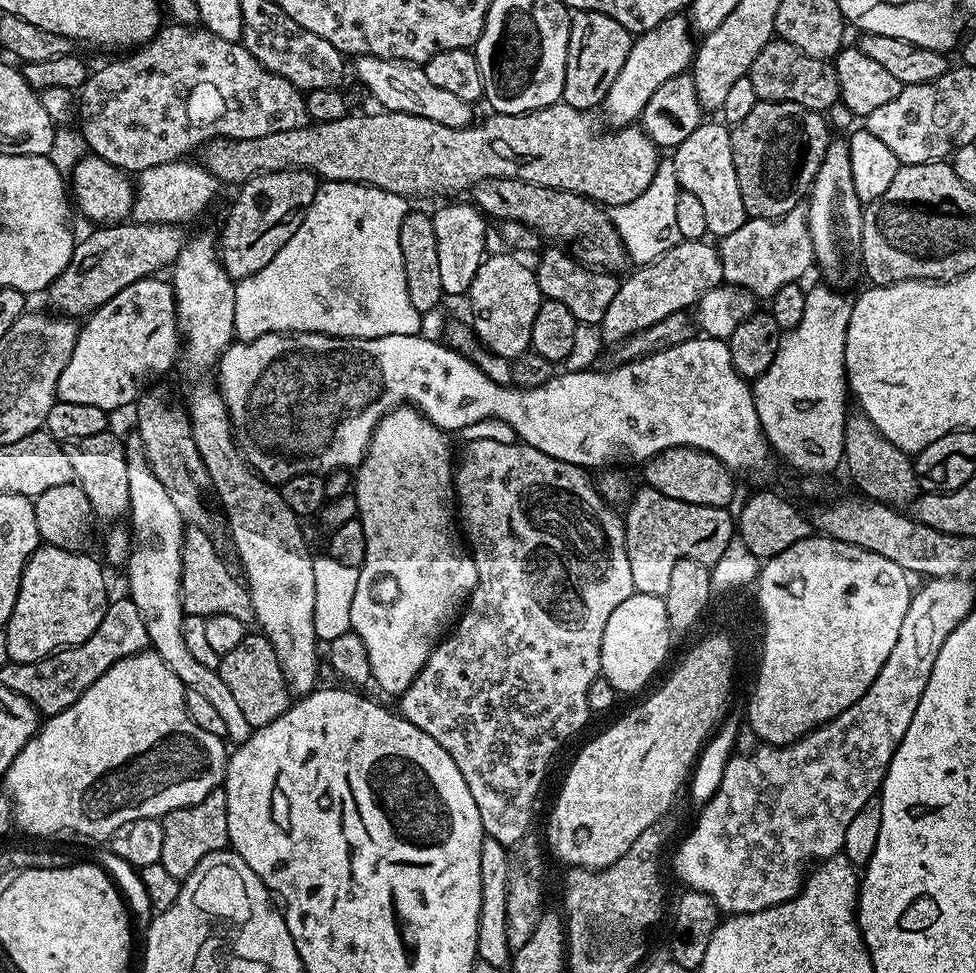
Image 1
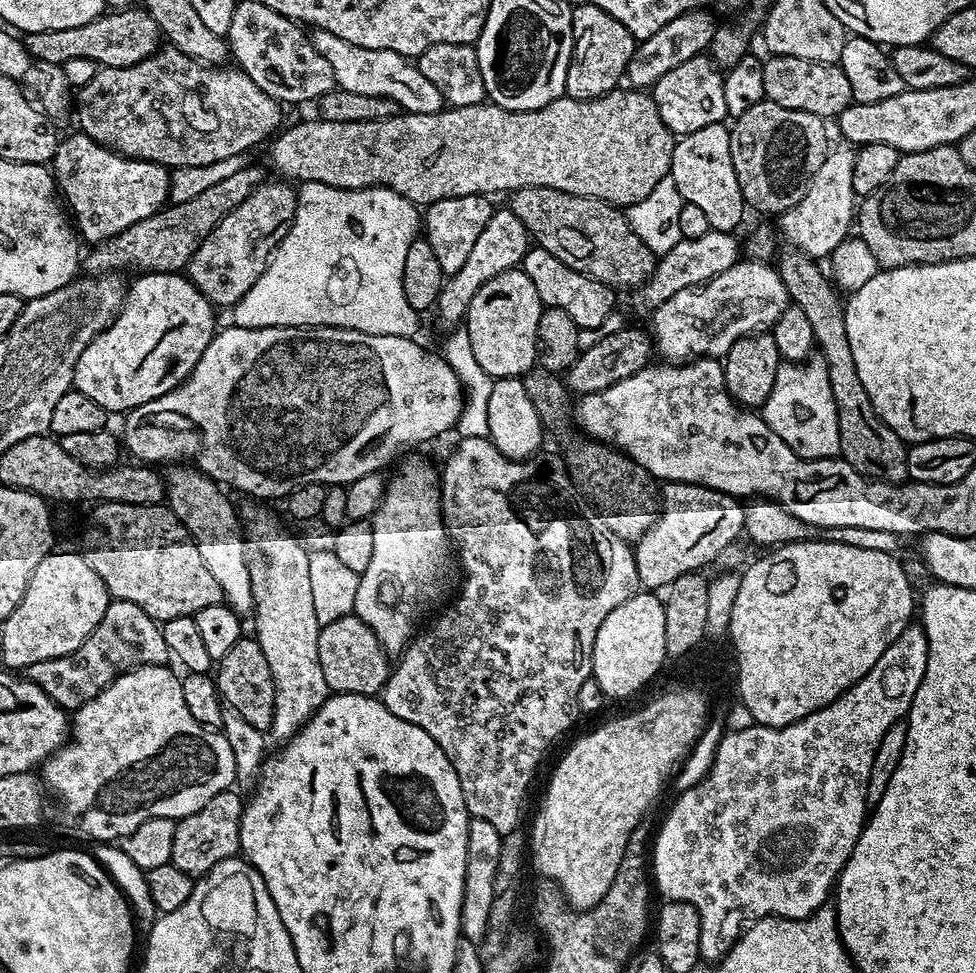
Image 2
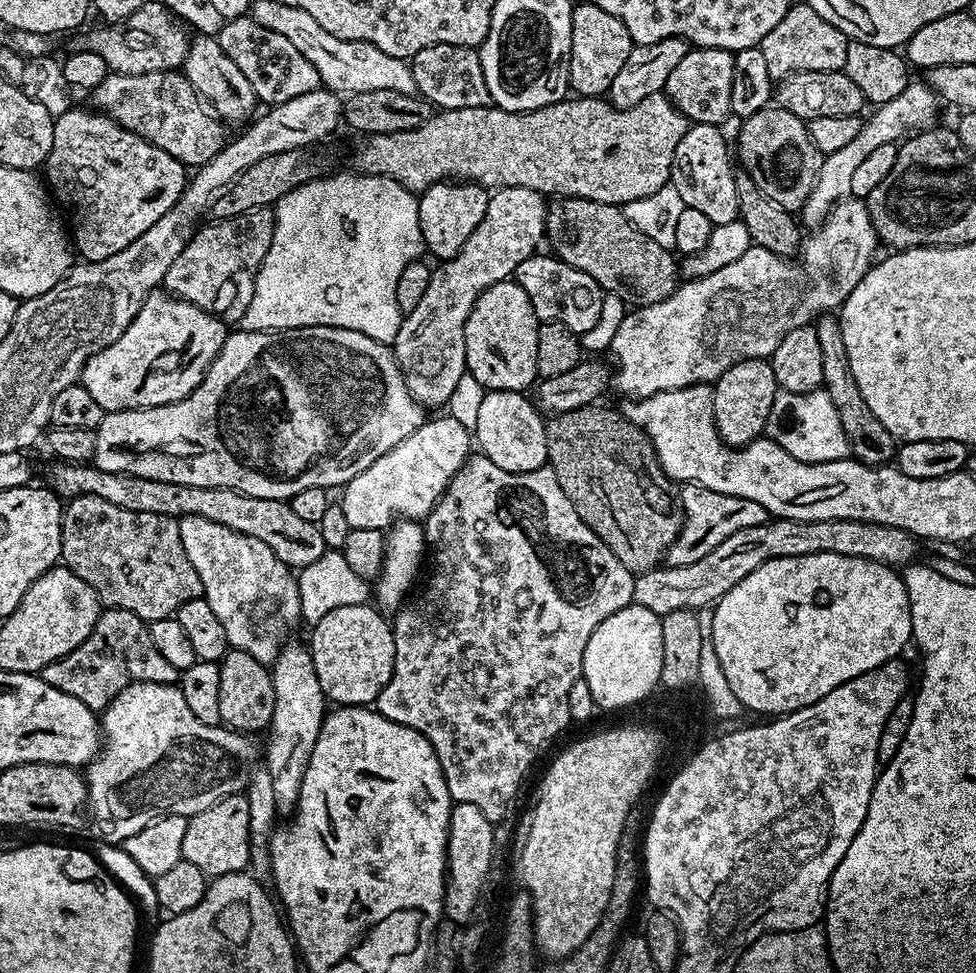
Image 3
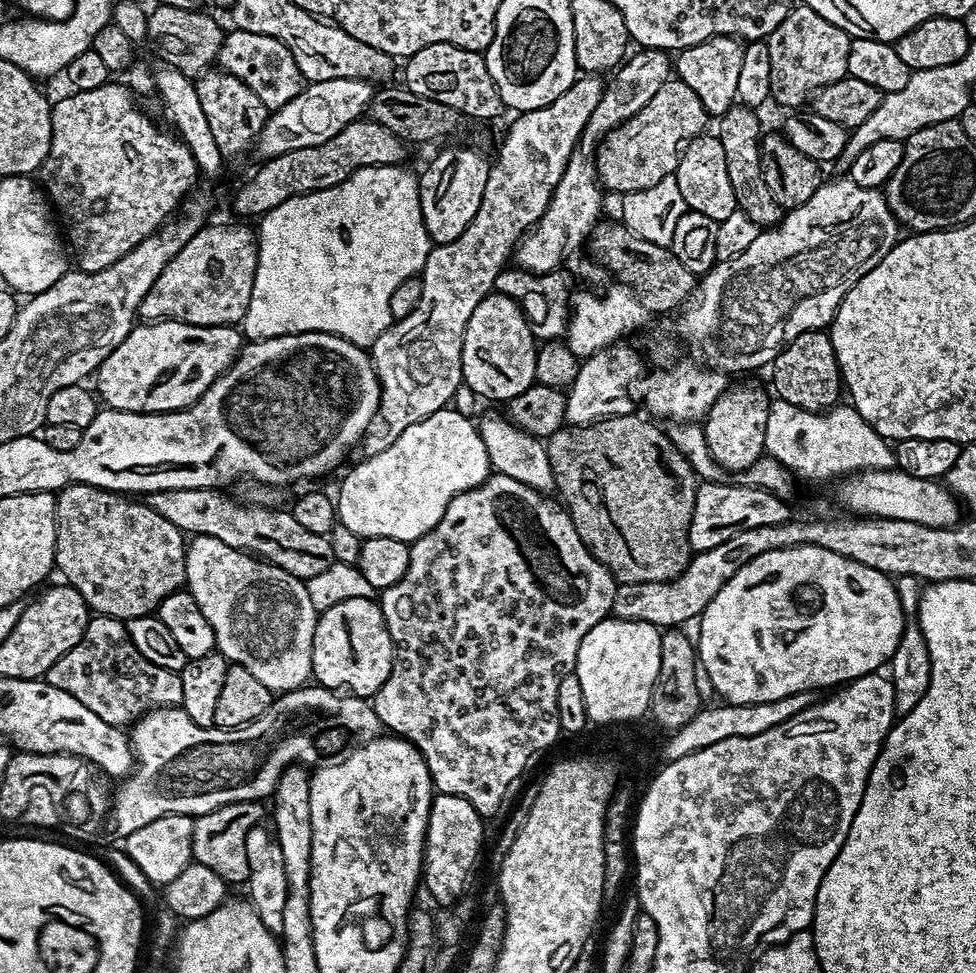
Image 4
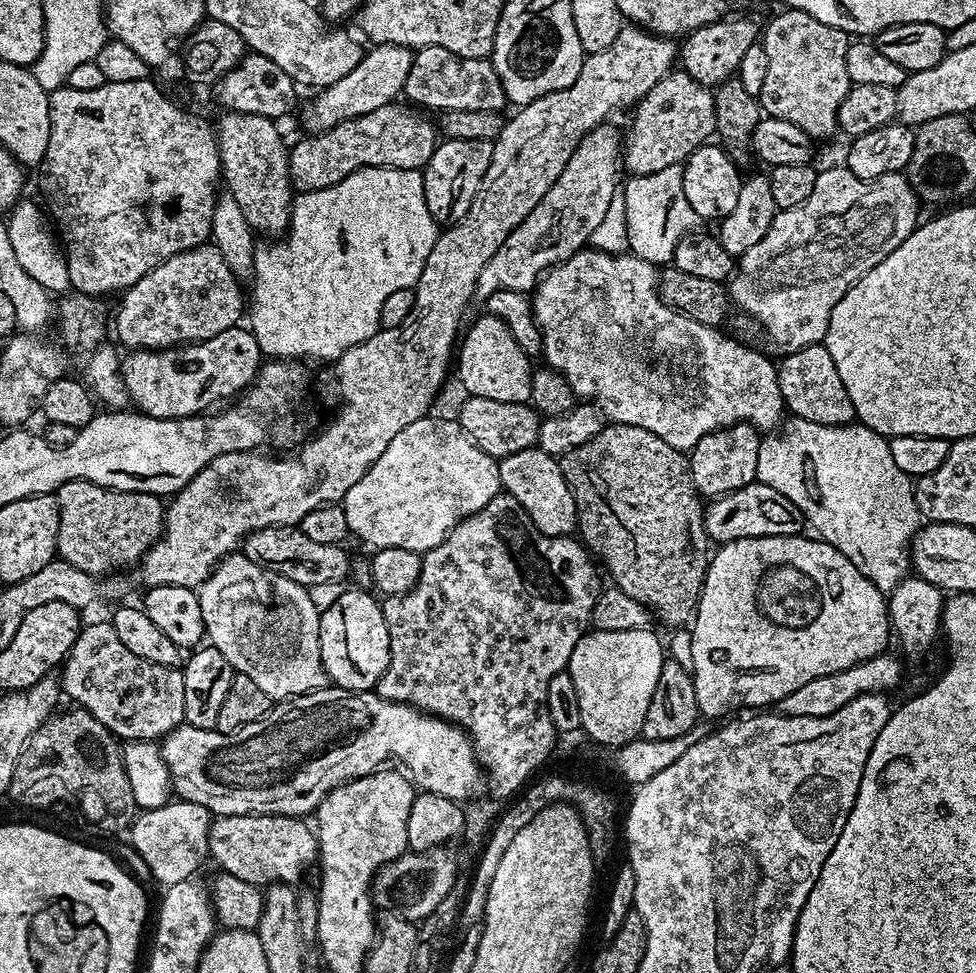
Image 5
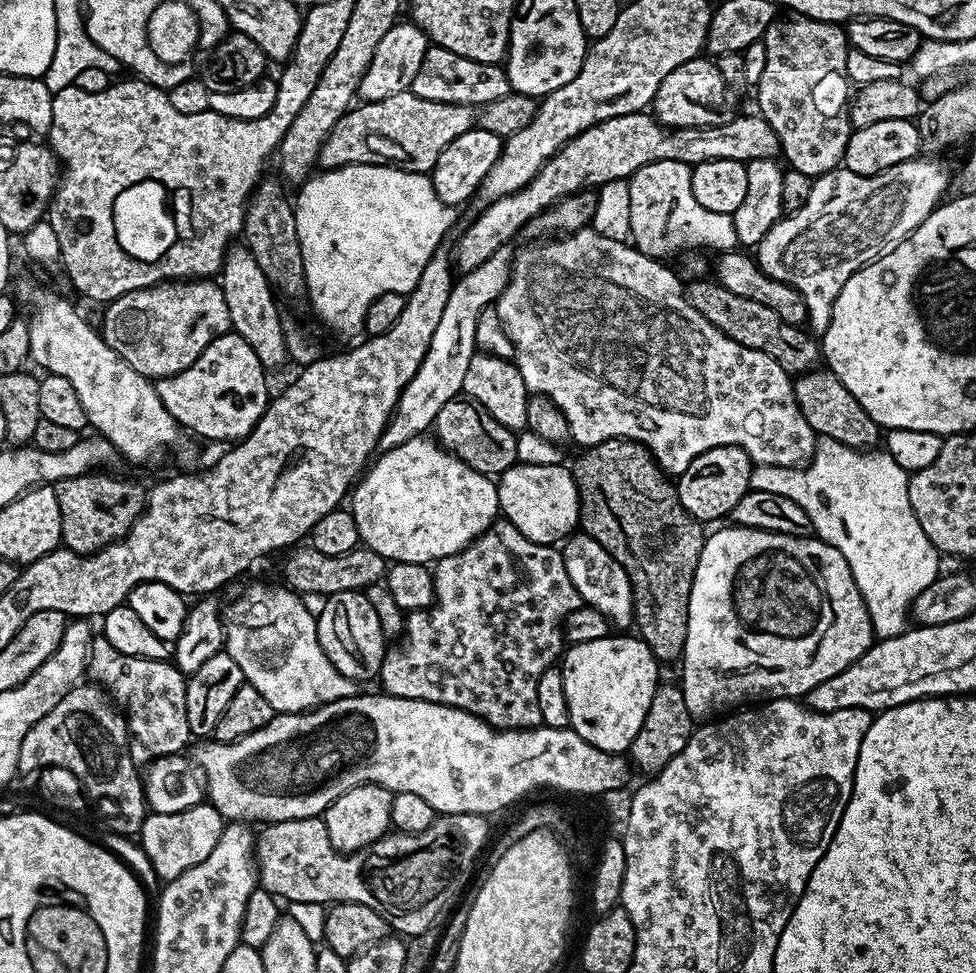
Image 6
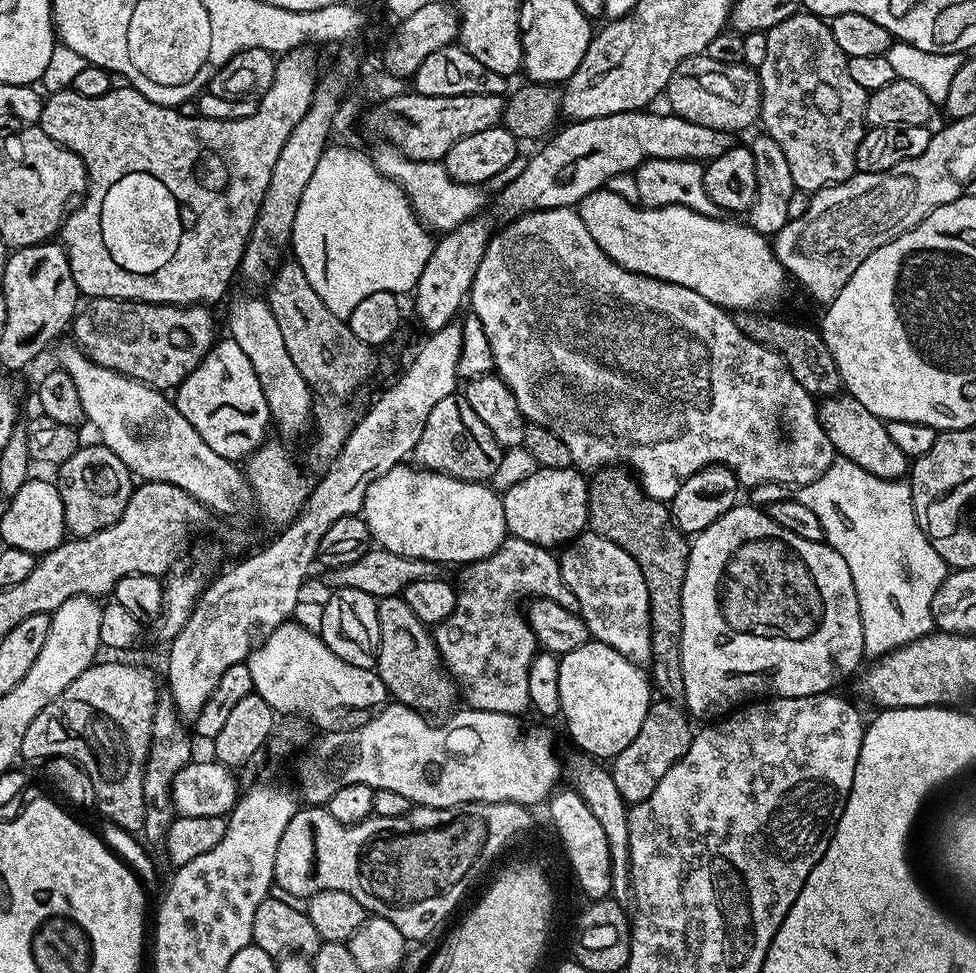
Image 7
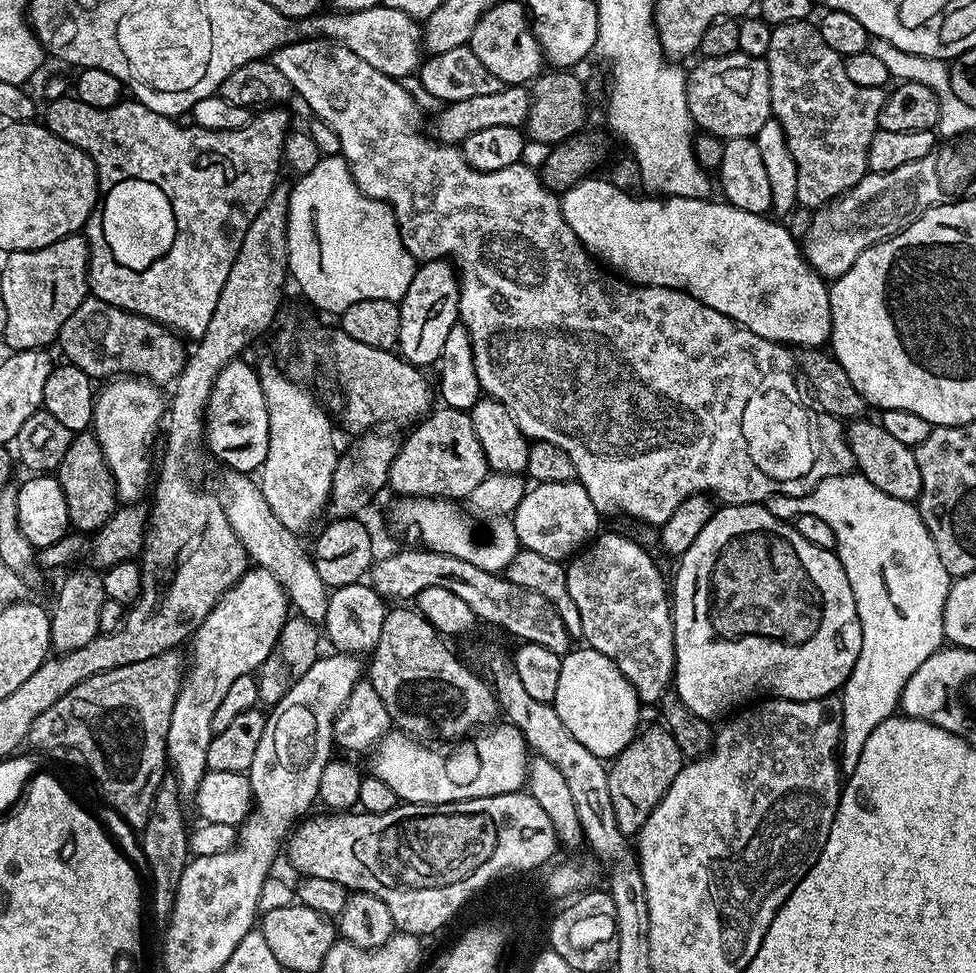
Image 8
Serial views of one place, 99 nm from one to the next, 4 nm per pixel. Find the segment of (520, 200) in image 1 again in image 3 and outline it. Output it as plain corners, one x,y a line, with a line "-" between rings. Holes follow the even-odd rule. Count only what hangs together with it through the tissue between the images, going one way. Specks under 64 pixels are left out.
560,198
548,204
547,243
552,243
551,251
565,260
570,266
582,270
582,274
590,274
594,282
598,282
605,293
617,296
628,306
643,306
662,302
678,287
678,260
673,249
658,246
654,238
646,238
642,230
638,230
629,222
623,207
619,204
603,204
593,200

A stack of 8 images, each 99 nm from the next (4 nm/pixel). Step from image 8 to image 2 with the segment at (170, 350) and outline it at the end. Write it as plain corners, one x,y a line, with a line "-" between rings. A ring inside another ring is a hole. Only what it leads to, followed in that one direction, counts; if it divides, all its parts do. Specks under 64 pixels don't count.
265,182
260,184
246,202
234,206
214,230
198,246
198,250
190,258
186,275
192,285
199,290
214,306
220,304
225,310
231,309
258,282
258,278
266,270
272,253
286,238
296,213
297,189
288,182

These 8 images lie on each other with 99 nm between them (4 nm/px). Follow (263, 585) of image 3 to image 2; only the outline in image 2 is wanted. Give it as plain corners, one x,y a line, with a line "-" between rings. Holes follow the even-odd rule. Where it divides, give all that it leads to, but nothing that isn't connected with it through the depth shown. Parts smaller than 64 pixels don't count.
172,466
167,469
166,472
166,503
169,508
171,508
172,512
176,515
176,517
183,522
186,526
186,530
192,536
192,539
196,542
197,548
200,554
202,554
202,559
205,563
207,570
210,570
211,574
214,574
216,581
222,588
222,594
224,595
224,600
226,601
229,608
232,608
233,611
237,613
241,618
247,617
253,611
254,605
252,603
252,574
253,569
250,567
250,560
248,564
248,552
249,549
246,547
246,536
245,533
242,531
242,520
241,517
238,515
238,508
236,512
236,508
234,505
228,501
229,493
225,491
221,485
217,484
216,481
209,478
209,476
201,472
199,468
195,466

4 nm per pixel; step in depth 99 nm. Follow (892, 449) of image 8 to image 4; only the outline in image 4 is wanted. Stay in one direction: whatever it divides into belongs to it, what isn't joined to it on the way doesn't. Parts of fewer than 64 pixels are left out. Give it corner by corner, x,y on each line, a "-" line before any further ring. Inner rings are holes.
827,331
798,334
794,342
790,342
772,359
771,372
773,388
771,391
775,399
790,402
790,406
798,406
802,410
811,412
826,412
841,403
840,367
838,358
834,354
831,335

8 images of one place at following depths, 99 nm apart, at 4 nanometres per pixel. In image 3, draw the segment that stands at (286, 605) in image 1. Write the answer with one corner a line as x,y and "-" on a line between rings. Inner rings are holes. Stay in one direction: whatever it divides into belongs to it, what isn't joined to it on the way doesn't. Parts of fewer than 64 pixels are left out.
303,643
285,644
275,664
271,665
270,671
274,682
276,705
270,725
272,737
268,740
266,767
270,770
270,778
274,782
277,809
281,813
291,813
300,797
302,778
306,774
310,754
314,754
320,728
324,725
326,699
321,683
318,682
318,674
312,665
309,649

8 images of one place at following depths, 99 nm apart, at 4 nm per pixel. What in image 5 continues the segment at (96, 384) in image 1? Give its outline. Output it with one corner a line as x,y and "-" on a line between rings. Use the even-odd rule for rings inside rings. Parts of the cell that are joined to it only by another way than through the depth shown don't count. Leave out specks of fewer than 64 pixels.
244,326
222,330
222,334
214,334
214,338
200,340
197,344
132,350
127,355
122,360
122,375
129,401
143,415
159,420
177,420
207,413
216,406
211,404
227,401
243,392
256,377
262,363
258,342

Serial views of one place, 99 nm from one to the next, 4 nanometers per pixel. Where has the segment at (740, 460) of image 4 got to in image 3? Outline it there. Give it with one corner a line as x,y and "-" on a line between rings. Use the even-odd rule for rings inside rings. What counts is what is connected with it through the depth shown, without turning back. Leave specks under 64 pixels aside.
767,359
743,360
726,370
711,385
716,429
732,448
744,448
765,435
770,410
778,394
774,370

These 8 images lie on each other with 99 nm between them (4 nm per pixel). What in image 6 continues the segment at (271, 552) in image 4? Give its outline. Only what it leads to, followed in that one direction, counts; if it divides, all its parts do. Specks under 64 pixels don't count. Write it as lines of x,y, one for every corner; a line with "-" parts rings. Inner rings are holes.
296,546
287,553
283,583
297,593
306,592
330,597
339,591
364,592
371,584
379,584
386,576
386,561
382,554
363,546
350,554
321,554
311,546
-
289,555
289,556
288,556

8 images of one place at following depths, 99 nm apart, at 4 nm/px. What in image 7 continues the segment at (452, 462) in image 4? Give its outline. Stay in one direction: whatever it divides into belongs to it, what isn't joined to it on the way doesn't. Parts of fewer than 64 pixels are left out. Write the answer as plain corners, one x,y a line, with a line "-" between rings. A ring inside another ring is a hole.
405,462
398,466
394,466
386,474
382,474
382,478
378,478
366,490
366,498
364,499
362,515
366,522
366,526
370,530
373,541
375,541
379,547
390,550
399,556
409,556
415,560
430,560
440,566
443,566
443,564
467,566
469,564
476,563
477,560
486,559
490,554
494,554
494,550
498,550
498,546
509,535
506,516
503,513
503,502
501,497
501,493
497,491
497,489
489,486
487,483
477,482
474,480
459,480
453,476
447,476
445,472
429,472
426,468
413,466
411,463

